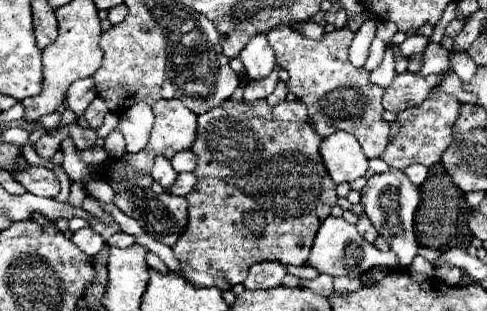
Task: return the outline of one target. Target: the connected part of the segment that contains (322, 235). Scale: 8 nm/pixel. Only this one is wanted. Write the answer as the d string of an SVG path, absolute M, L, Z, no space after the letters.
M328 216L312 244L312 252L308 258L308 266L316 268L320 274L328 274L332 278L336 276L348 276L348 278L360 278L364 272L372 268L393 269L397 263L398 257L392 254L392 251L381 251L374 248L374 244L368 244L356 230L354 224L348 224L344 218L334 218Z

